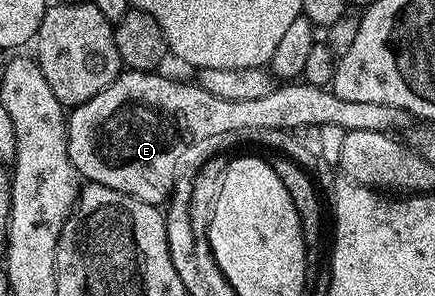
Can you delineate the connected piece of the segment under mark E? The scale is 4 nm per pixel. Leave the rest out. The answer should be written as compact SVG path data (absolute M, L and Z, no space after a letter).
M122 70L117 79L111 85L107 85L107 89L103 89L103 93L99 93L95 97L91 97L91 101L87 101L83 105L72 108L67 115L67 153L71 157L71 165L75 165L78 176L82 180L90 183L98 183L99 185L107 185L107 189L115 189L124 195L135 197L144 203L161 205L168 200L172 193L172 177L174 174L174 162L183 154L183 149L187 149L187 145L195 145L195 141L203 141L203 137L211 137L216 135L224 137L224 135L233 135L236 131L291 131L296 132L298 128L303 126L315 126L321 128L323 125L330 123L331 125L339 125L339 129L344 131L375 131L378 133L389 133L394 129L392 127L405 127L411 122L411 116L408 111L399 109L395 105L379 105L375 101L343 101L343 97L339 97L332 89L325 87L316 87L304 81L285 81L280 85L274 86L271 93L267 93L267 97L258 97L252 101L223 101L223 97L214 97L213 94L207 93L207 89L198 87L196 82L180 83L177 79L168 79L162 73L154 73L152 71L131 71Z

